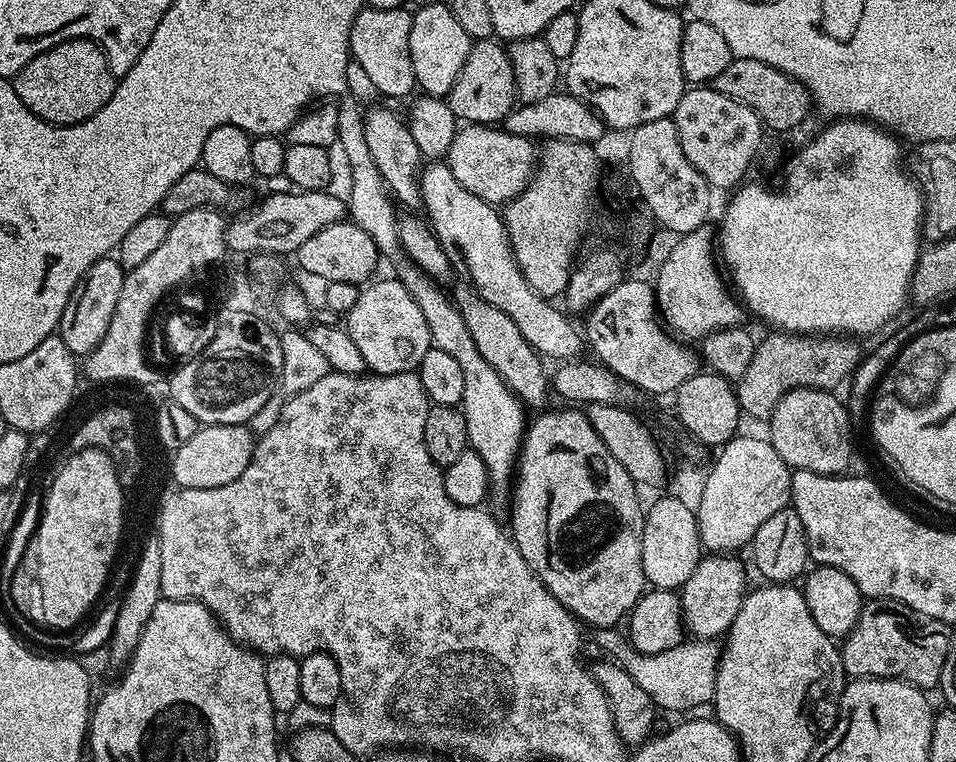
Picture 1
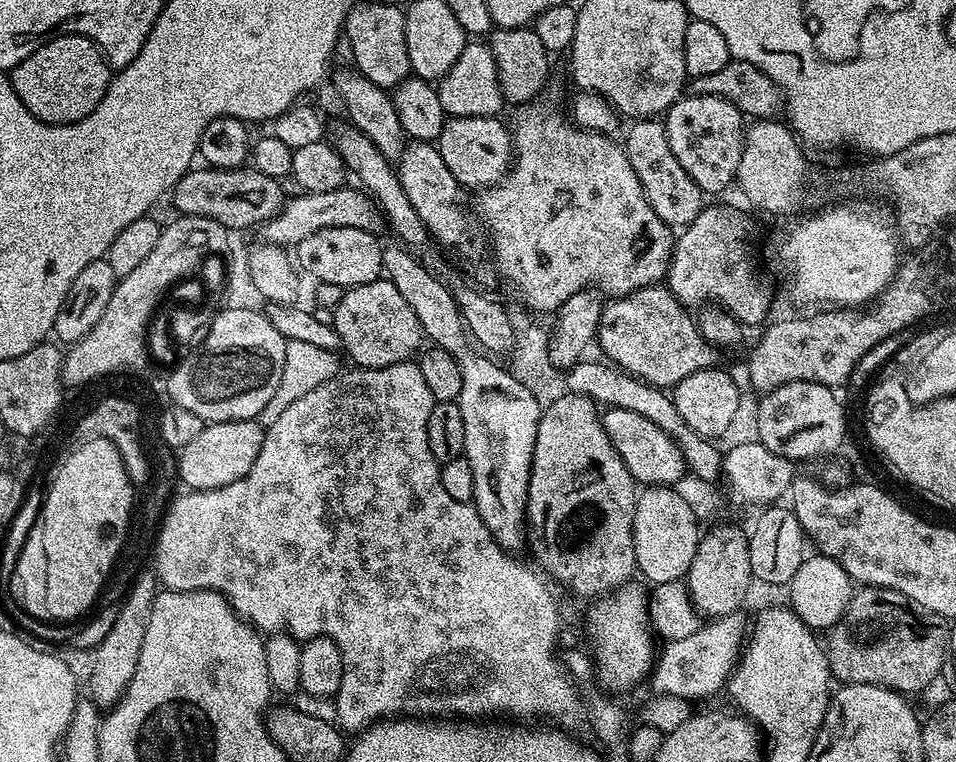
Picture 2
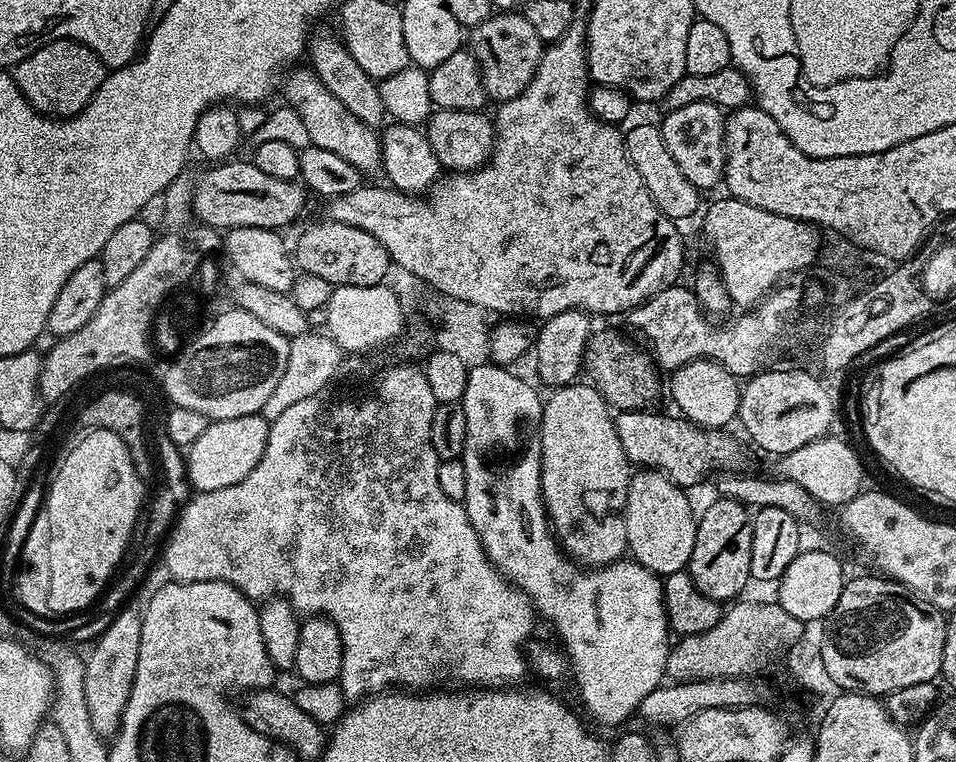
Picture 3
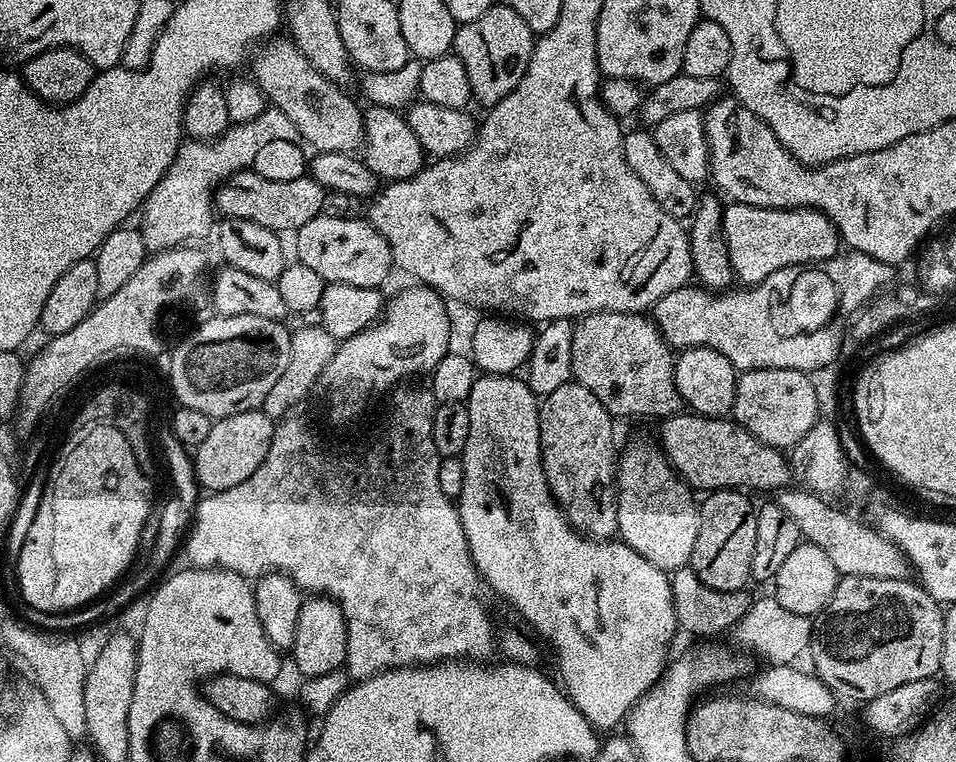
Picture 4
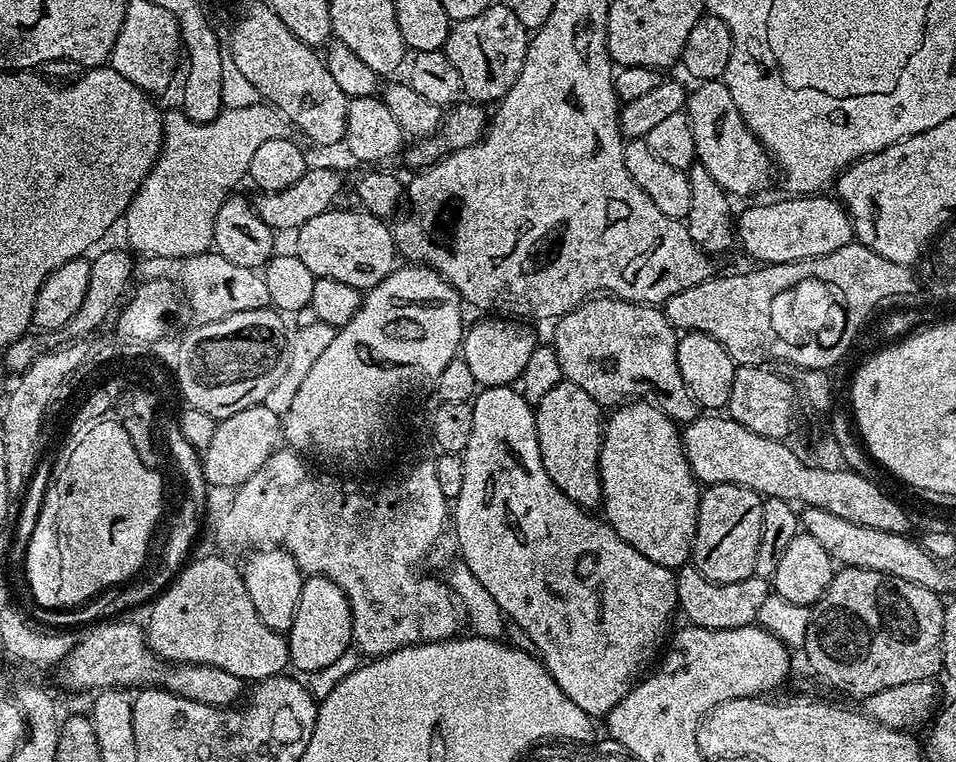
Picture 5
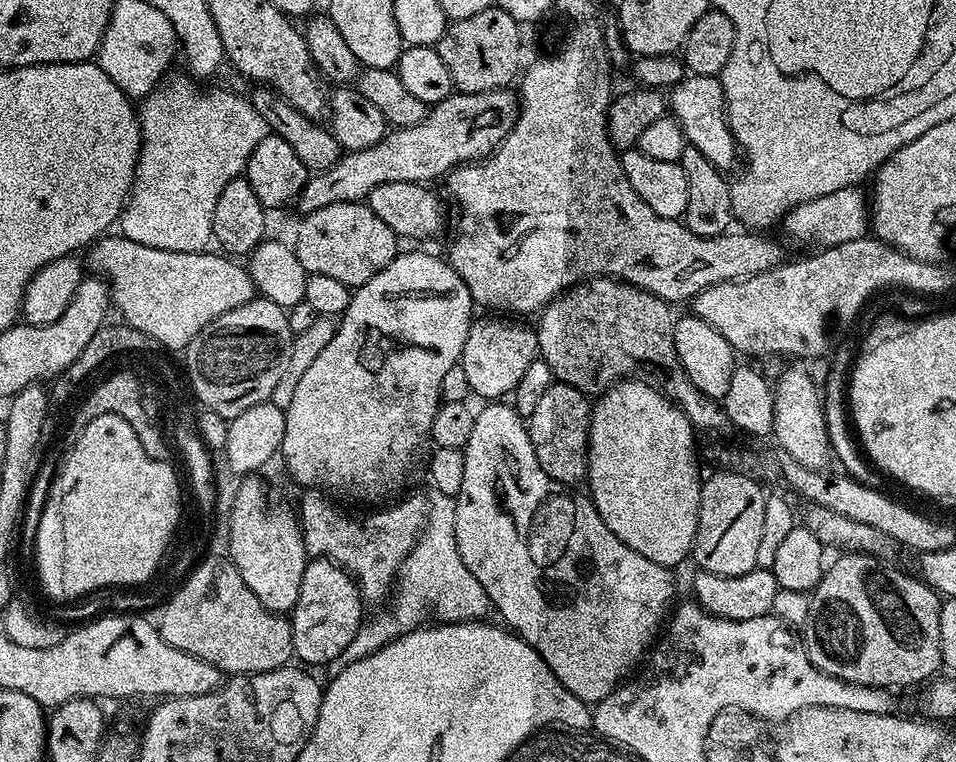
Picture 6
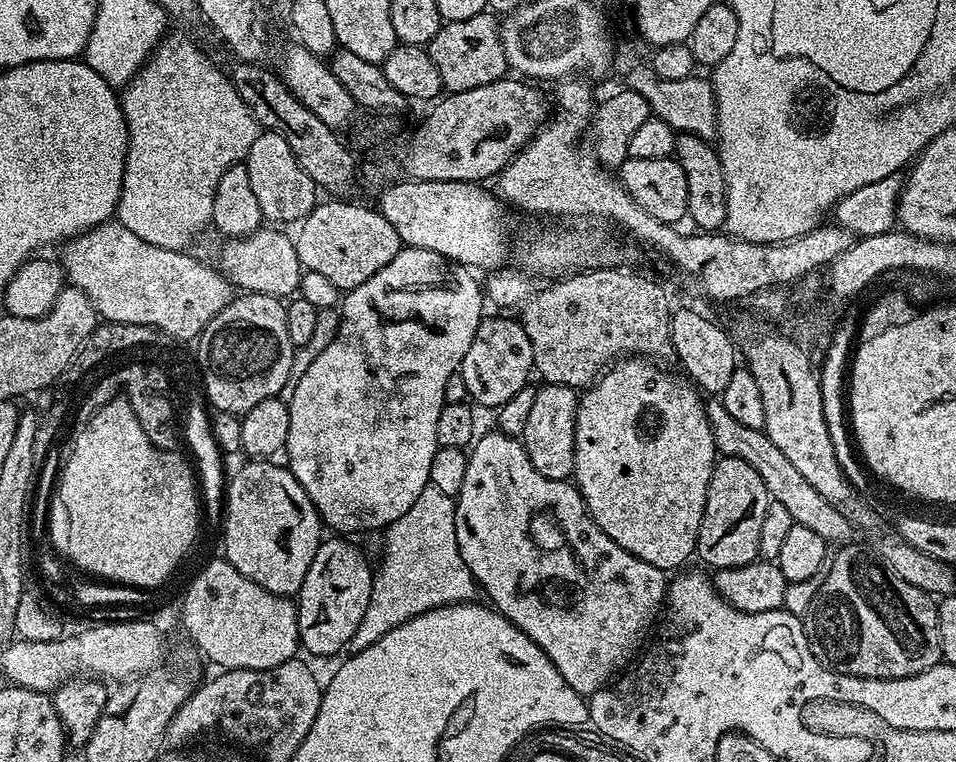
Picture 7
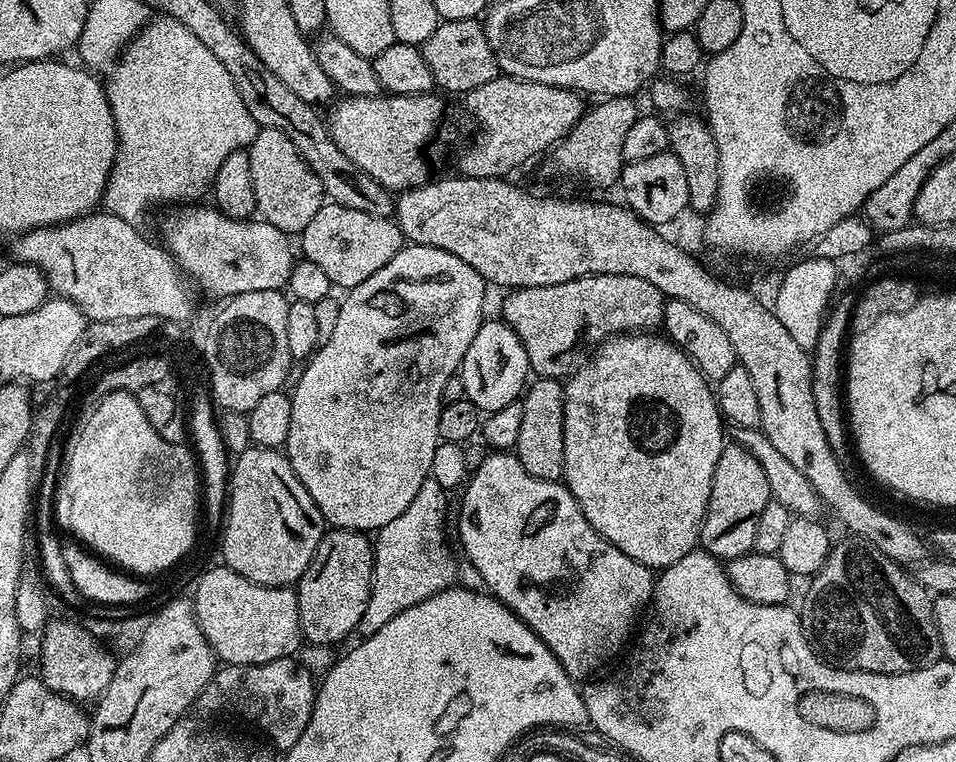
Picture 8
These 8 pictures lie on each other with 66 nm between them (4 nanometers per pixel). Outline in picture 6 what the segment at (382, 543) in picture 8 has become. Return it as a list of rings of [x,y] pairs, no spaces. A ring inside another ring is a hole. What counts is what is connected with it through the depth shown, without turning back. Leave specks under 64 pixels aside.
[[[431,489],[429,493],[426,498],[429,510],[424,529],[396,572],[396,582],[388,602],[390,606],[388,614],[380,614],[372,622],[367,621],[360,626],[358,632],[354,634],[353,641],[342,650],[338,658],[332,659],[325,665],[324,670],[328,672],[329,677],[337,676],[346,667],[377,652],[383,645],[396,640],[398,636],[404,636],[413,629],[421,627],[425,623],[424,618],[428,610],[432,607],[441,623],[481,621],[487,617],[485,616],[487,612],[491,611],[489,595],[478,582],[478,578],[467,569],[458,552],[455,497],[442,494],[436,489]]]

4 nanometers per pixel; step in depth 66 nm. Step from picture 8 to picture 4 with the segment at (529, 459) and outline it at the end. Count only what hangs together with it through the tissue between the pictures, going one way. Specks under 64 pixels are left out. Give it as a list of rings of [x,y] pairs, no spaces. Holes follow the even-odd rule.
[[[575,382],[558,386],[540,404],[540,457],[548,488],[572,527],[594,540],[611,540],[617,535],[618,447],[612,424],[614,418],[606,406]]]

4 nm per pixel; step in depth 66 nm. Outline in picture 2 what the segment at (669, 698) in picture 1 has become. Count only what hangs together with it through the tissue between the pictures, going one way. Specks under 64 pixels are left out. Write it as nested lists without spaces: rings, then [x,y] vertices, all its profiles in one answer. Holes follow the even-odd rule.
[[[739,611],[715,617],[703,623],[689,637],[667,641],[653,663],[650,677],[653,691],[659,695],[682,697],[691,702],[712,696],[719,689],[721,691],[732,675],[746,640],[748,618],[744,615]]]

